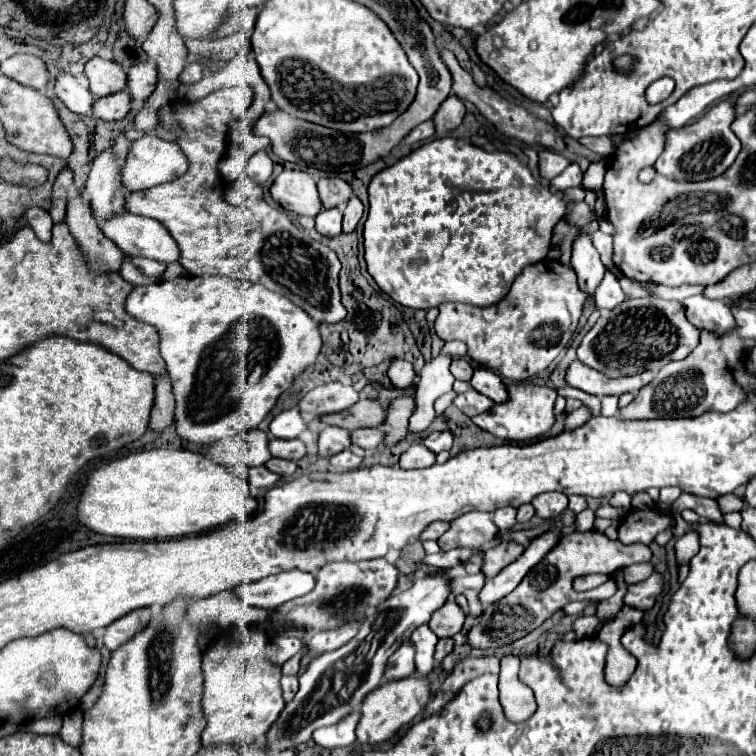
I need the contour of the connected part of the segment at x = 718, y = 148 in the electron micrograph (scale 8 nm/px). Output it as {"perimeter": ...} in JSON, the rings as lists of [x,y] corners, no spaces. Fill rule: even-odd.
{"perimeter":[[[730,99],[716,103],[710,107],[698,121],[684,125],[680,129],[668,129],[668,143],[664,145],[662,155],[656,161],[656,171],[660,175],[678,179],[678,181],[704,181],[710,177],[718,177],[730,167],[740,153],[740,139],[732,131],[732,123],[736,119],[736,109]]]}

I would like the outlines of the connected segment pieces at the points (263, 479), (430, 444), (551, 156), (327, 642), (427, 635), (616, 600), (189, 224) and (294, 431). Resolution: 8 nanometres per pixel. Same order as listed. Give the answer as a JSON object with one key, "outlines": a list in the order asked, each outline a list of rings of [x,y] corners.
{"outlines":[[[[250,467],[248,469],[248,483],[252,489],[270,489],[280,477],[270,473],[266,467]]],[[[436,431],[436,433],[430,433],[424,441],[422,441],[430,451],[434,453],[440,453],[442,449],[450,449],[452,447],[452,433],[450,431]]],[[[550,149],[540,151],[540,175],[544,179],[558,177],[568,165],[570,165],[570,161],[564,155],[560,155],[560,153],[550,151]]],[[[346,621],[334,629],[328,631],[316,631],[312,633],[312,637],[306,641],[308,645],[308,655],[302,659],[302,665],[306,667],[310,663],[310,659],[318,653],[326,653],[326,651],[334,651],[338,647],[342,647],[344,643],[348,643],[360,629],[360,621]]],[[[420,625],[412,631],[408,643],[416,649],[416,669],[422,675],[428,675],[434,665],[434,647],[436,647],[438,637],[430,631],[428,625]]],[[[616,571],[616,573],[614,573],[614,579],[616,579],[616,583],[618,583],[616,595],[610,597],[610,599],[606,599],[606,601],[602,601],[602,603],[596,607],[596,617],[598,617],[600,621],[612,619],[612,617],[622,609],[622,605],[624,605],[624,603],[622,603],[622,597],[624,597],[624,593],[626,593],[626,583],[622,581],[622,573]]],[[[246,85],[246,87],[218,89],[196,101],[174,101],[162,105],[158,109],[158,127],[168,127],[170,131],[178,133],[178,143],[182,145],[182,151],[190,161],[190,169],[182,179],[158,185],[134,197],[126,197],[126,211],[160,221],[168,229],[168,233],[176,239],[182,253],[180,265],[190,275],[196,277],[218,275],[218,277],[234,277],[234,279],[260,283],[274,293],[276,291],[282,293],[294,305],[302,307],[312,319],[336,325],[346,319],[346,307],[340,301],[340,287],[338,287],[338,271],[340,271],[338,255],[328,245],[314,241],[310,235],[306,235],[298,225],[290,221],[290,217],[284,211],[270,207],[264,199],[254,201],[250,207],[230,205],[224,199],[226,183],[220,179],[218,163],[226,151],[228,125],[230,121],[240,119],[248,111],[252,101],[254,101],[254,91],[252,87]]],[[[288,409],[278,413],[270,423],[270,433],[278,439],[294,439],[304,429],[308,429],[302,413],[298,409]]]]}

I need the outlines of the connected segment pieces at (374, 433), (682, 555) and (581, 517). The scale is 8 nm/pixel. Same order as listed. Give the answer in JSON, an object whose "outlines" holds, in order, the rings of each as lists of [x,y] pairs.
{"outlines":[[[[354,429],[354,431],[350,431],[350,441],[354,445],[360,445],[366,451],[372,451],[382,441],[382,431],[378,431],[378,429]]],[[[690,531],[686,535],[676,539],[675,554],[680,565],[688,565],[690,559],[699,549],[699,535],[695,531]]],[[[590,508],[576,515],[575,527],[578,532],[587,532],[593,528],[595,521],[595,511]]]]}

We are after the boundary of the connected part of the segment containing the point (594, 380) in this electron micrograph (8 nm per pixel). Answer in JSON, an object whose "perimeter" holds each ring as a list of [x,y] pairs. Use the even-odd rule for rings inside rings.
{"perimeter":[[[574,361],[570,367],[568,367],[568,373],[566,373],[566,383],[570,387],[576,387],[576,389],[582,389],[590,395],[596,395],[596,397],[604,397],[604,395],[622,395],[622,393],[638,393],[646,383],[650,383],[654,375],[648,371],[648,373],[640,373],[640,375],[632,375],[632,377],[606,377],[604,373],[598,373],[596,369],[590,369],[586,367],[584,363],[580,361]]]}

